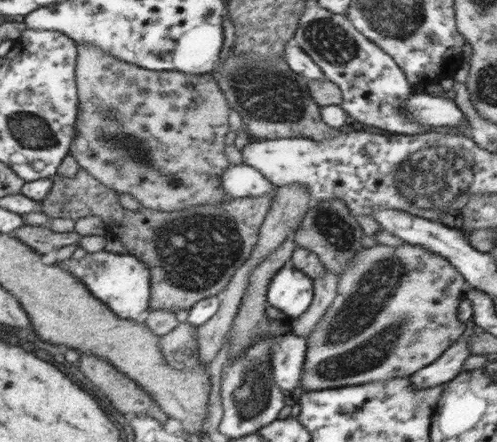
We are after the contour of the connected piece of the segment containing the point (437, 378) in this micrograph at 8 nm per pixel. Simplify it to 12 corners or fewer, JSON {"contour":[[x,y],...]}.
{"contour":[[466,332],[435,362],[410,376],[421,390],[451,381],[470,356]]}

